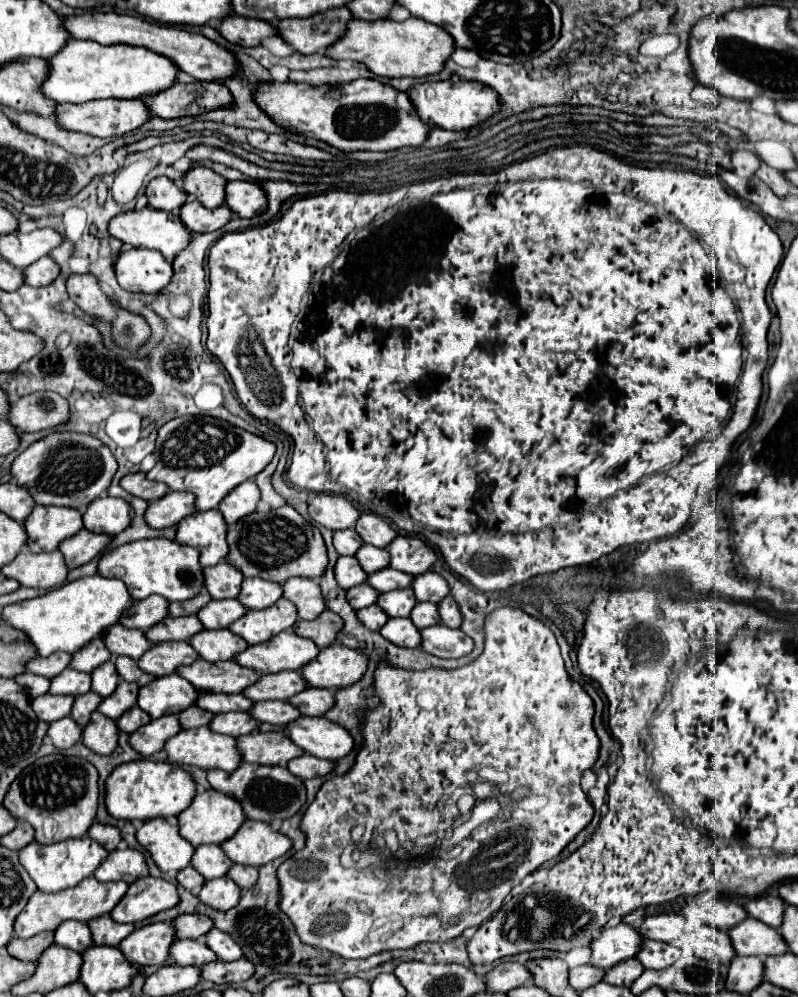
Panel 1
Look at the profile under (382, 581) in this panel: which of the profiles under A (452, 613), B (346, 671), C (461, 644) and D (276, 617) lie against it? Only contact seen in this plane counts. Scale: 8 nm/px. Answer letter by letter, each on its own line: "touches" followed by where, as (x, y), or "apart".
A: apart
B: apart
C: apart
D: apart

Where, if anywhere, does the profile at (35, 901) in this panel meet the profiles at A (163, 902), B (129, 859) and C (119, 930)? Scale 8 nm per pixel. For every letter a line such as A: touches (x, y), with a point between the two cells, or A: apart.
A: touches (119, 900)
B: touches (110, 881)
C: touches (98, 917)

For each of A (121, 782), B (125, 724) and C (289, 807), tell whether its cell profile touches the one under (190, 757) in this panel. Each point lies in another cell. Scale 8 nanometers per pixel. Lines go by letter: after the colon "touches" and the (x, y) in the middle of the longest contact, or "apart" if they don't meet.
A: touches (172, 763)
B: apart
C: touches (225, 770)

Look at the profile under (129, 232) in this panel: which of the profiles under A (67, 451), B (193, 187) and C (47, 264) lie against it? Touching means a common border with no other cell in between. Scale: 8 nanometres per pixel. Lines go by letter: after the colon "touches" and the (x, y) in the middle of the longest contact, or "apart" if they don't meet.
A: apart
B: apart
C: apart

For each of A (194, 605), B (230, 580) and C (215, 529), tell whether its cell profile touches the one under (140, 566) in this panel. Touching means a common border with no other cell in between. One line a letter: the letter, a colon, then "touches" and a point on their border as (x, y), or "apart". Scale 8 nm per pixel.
A: touches (186, 599)
B: touches (203, 577)
C: touches (191, 547)

